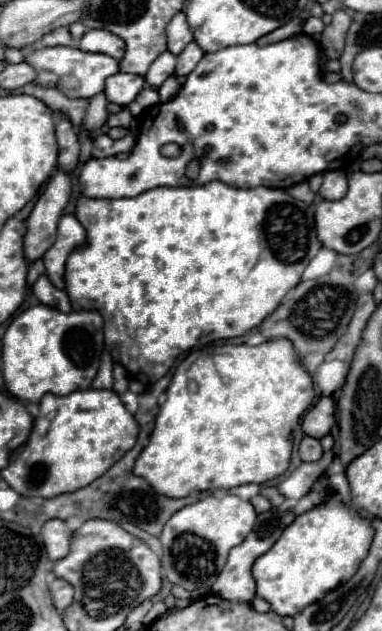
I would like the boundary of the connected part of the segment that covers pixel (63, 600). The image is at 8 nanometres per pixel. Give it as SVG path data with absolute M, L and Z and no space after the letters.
M63 579L51 581L49 591L51 591L53 605L55 605L57 611L63 611L67 605L71 605L71 601L73 601L73 589L71 589L71 585L67 581L63 581Z

